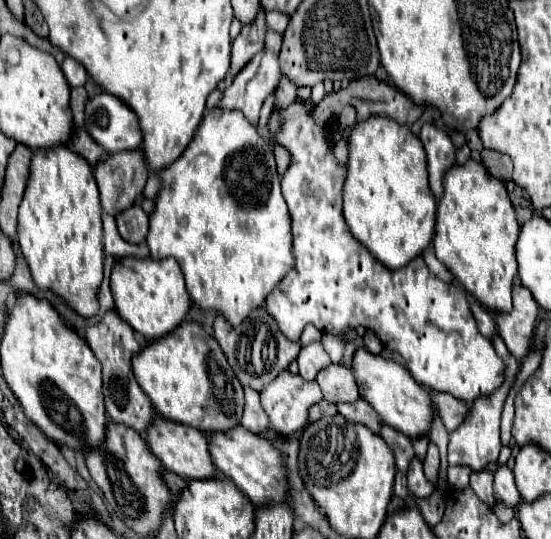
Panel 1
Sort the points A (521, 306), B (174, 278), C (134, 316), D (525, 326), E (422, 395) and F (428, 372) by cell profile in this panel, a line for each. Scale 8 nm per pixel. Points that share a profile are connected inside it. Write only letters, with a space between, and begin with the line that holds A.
A D
B C
E
F

